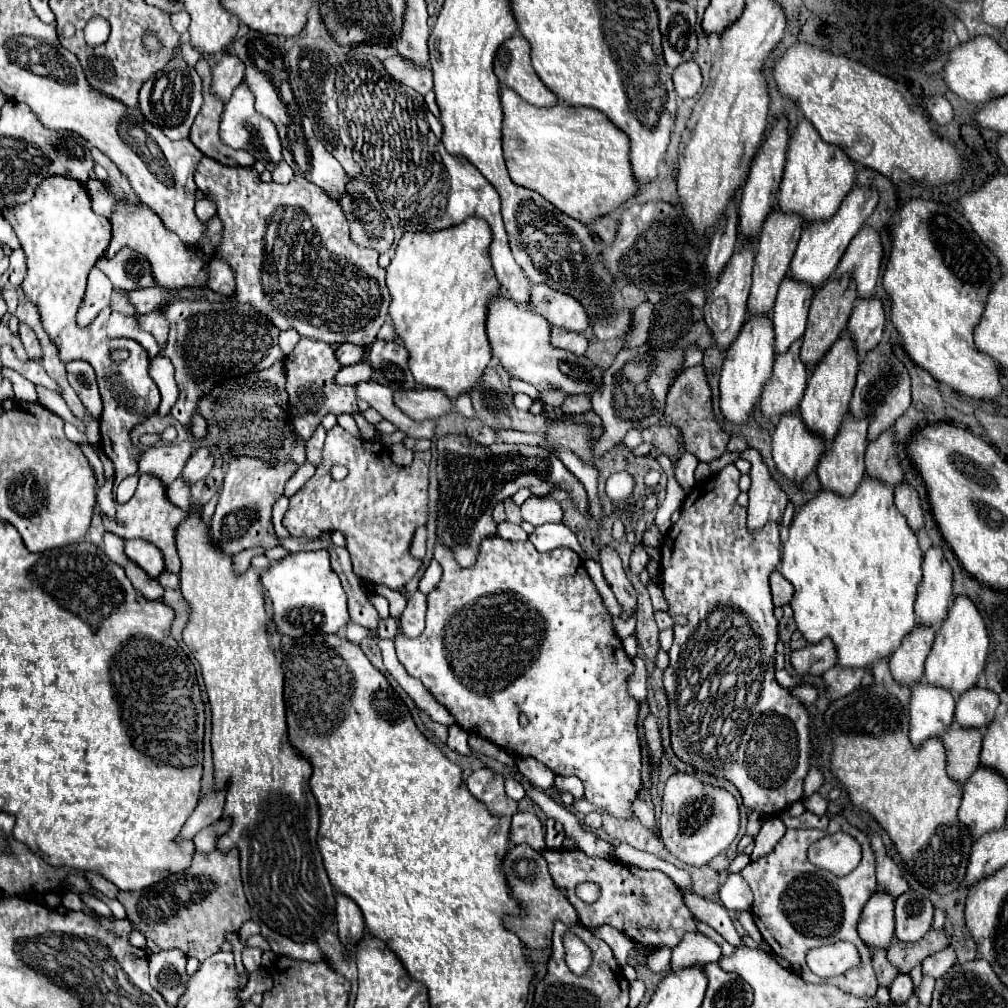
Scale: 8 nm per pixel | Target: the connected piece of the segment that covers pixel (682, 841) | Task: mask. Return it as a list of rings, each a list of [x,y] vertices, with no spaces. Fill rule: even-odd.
[[[672,774],[664,786],[664,798],[662,798],[662,816],[658,820],[660,838],[662,844],[684,864],[688,866],[704,866],[714,856],[724,852],[732,840],[738,834],[738,804],[736,800],[720,786],[716,786],[716,780],[706,774]]]

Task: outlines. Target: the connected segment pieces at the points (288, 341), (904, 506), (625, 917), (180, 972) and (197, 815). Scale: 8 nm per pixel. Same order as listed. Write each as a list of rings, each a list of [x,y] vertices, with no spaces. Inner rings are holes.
[[[286,330],[286,332],[280,332],[280,348],[284,354],[290,354],[294,350],[294,346],[298,344],[300,340],[300,334],[294,332],[294,330]]]
[[[900,484],[894,490],[894,506],[910,522],[910,528],[914,530],[914,534],[918,534],[924,528],[920,498],[918,498],[918,492],[914,488],[910,488],[908,484]]]
[[[544,850],[544,860],[548,862],[550,876],[560,888],[570,904],[576,908],[578,918],[590,930],[600,926],[612,926],[634,942],[644,944],[650,950],[674,948],[678,946],[686,934],[698,932],[696,918],[688,910],[682,890],[662,872],[658,870],[642,870],[636,866],[616,862],[614,858],[592,858],[582,850]],[[568,866],[568,868],[566,868]],[[578,882],[596,882],[602,888],[602,896],[594,904],[586,904],[576,896]]]
[[[168,950],[150,954],[150,984],[164,996],[170,1006],[176,1006],[178,998],[186,990],[186,956],[180,950]]]
[[[210,792],[206,798],[202,798],[202,802],[196,806],[196,810],[186,820],[186,824],[178,836],[178,842],[192,840],[202,828],[214,824],[220,816],[222,816],[222,794]]]

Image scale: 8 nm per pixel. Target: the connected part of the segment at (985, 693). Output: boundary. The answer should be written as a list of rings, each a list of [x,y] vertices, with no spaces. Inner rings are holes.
[[[974,688],[970,694],[964,694],[956,702],[956,724],[960,728],[976,728],[976,730],[986,730],[988,724],[994,720],[996,708],[998,708],[998,698],[994,698],[992,690],[982,690]]]

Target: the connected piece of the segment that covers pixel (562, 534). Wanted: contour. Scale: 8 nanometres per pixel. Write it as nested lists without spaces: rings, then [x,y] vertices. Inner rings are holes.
[[[560,522],[538,526],[538,528],[528,536],[528,540],[534,544],[534,548],[536,548],[538,552],[548,552],[548,550],[554,550],[554,548],[562,548],[562,546],[564,546],[564,548],[574,550],[582,560],[586,560],[582,548],[580,548],[580,544],[578,544],[578,540],[576,540],[576,536],[574,536],[564,524],[560,524]]]

